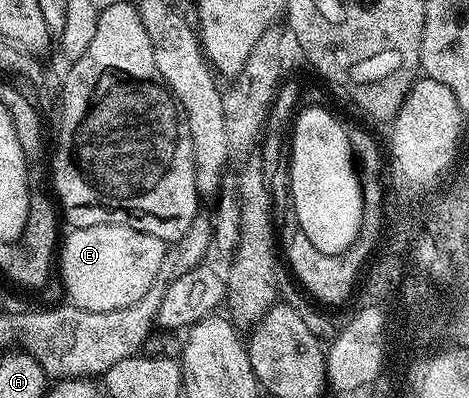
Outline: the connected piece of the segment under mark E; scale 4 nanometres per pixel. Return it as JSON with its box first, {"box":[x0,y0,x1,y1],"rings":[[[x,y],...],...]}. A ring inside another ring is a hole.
{"box":[58,224,166,312],"rings":[[[102,224],[90,228],[72,228],[63,235],[62,245],[58,250],[58,274],[64,282],[66,298],[73,306],[80,306],[90,312],[110,312],[121,310],[134,304],[154,284],[158,268],[162,268],[166,243],[150,232],[138,232],[118,224]]]}

